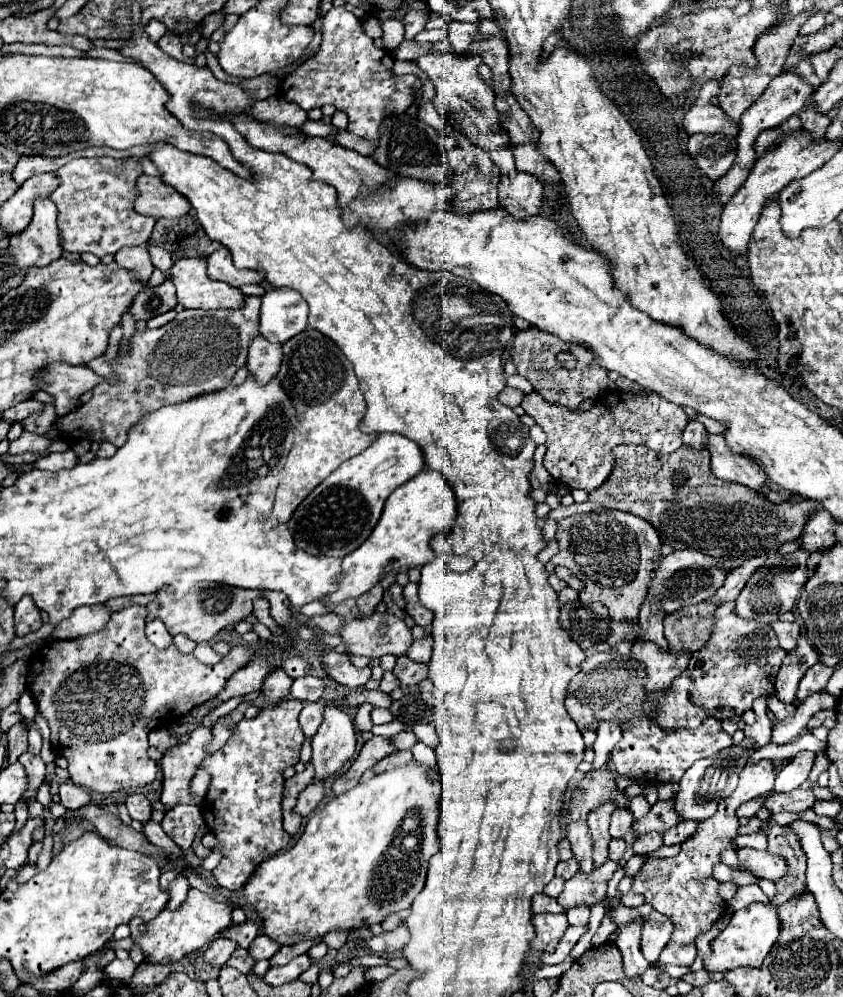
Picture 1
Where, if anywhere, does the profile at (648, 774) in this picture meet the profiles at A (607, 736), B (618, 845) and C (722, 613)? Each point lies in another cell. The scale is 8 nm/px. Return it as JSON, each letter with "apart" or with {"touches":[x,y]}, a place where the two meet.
{"A":{"touches":[617,741]},"B":"apart","C":{"touches":[684,727]}}

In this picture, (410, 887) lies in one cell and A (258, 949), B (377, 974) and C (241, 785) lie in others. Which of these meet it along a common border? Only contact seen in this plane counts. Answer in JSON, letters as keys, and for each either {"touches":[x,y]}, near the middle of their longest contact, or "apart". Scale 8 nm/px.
{"A":{"touches":[272,939]},"B":"apart","C":{"touches":[265,860]}}

